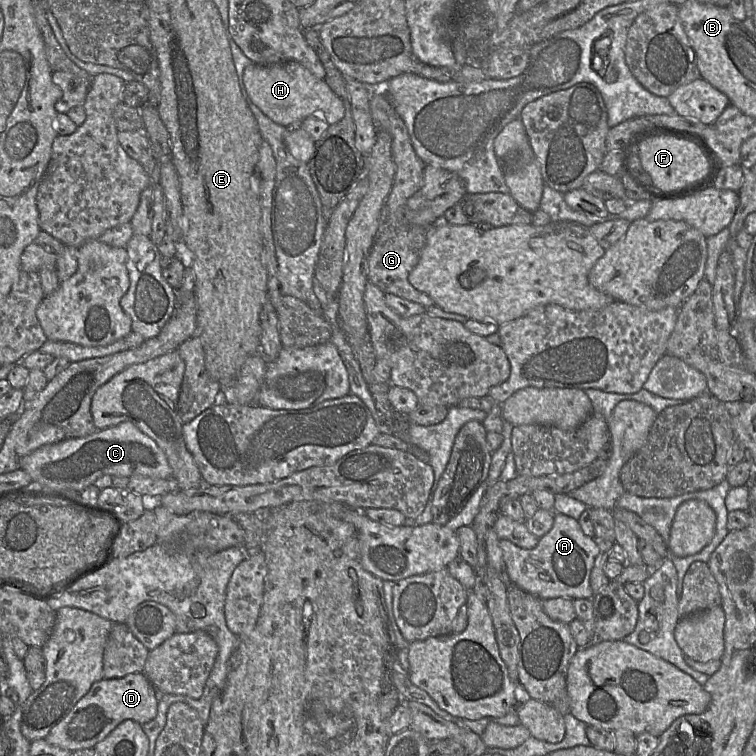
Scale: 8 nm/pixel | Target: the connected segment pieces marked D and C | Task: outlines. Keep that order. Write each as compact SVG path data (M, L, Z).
M143 672L128 674L122 678L103 678L92 684L89 692L50 730L45 739L49 744L59 746L71 752L80 749L93 748L125 720L133 720L140 725L151 721L157 714L158 700L159 694L157 690Z
M123 422L104 430L96 430L95 433L83 438L70 438L55 444L44 445L21 461L21 467L32 478L42 484L44 489L66 493L64 490L83 490L104 476L127 477L141 475L150 478L171 479L172 469L161 448L149 436L144 434L130 422Z

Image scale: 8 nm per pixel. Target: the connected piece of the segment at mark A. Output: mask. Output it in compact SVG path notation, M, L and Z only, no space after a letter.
M555 513L552 528L539 538L536 547L523 549L506 539L499 540L499 546L503 553L508 582L516 585L521 590L542 600L558 597L572 600L592 599L594 596L590 586L590 574L599 547L595 538L588 537L583 533L578 520L564 514Z

